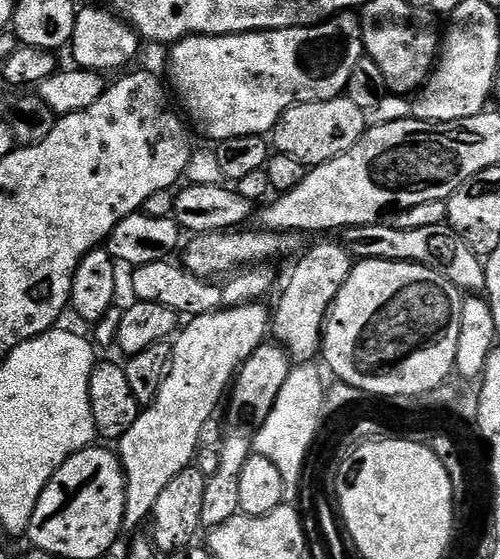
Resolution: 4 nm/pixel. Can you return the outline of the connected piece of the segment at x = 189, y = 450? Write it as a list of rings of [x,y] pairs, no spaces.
[[[264,303],[256,304],[240,304],[234,308],[220,308],[217,312],[208,312],[202,316],[194,316],[188,321],[189,324],[180,329],[176,333],[175,339],[172,341],[173,357],[169,360],[169,372],[165,375],[163,386],[159,386],[159,394],[155,398],[155,402],[144,405],[143,411],[139,414],[139,418],[135,418],[135,426],[131,426],[131,430],[127,430],[127,434],[123,434],[119,441],[119,455],[121,458],[121,469],[125,472],[125,522],[124,527],[137,528],[141,523],[150,519],[155,501],[159,499],[159,494],[163,494],[163,489],[171,483],[171,478],[175,478],[175,474],[179,474],[179,470],[190,467],[197,459],[197,450],[202,447],[203,440],[201,435],[205,432],[205,427],[209,424],[209,419],[217,412],[217,407],[222,407],[223,401],[226,399],[227,393],[230,391],[231,385],[237,375],[237,371],[243,366],[243,362],[247,362],[247,358],[251,358],[251,354],[255,354],[255,350],[259,350],[259,346],[266,343],[267,337],[271,332],[271,312],[265,309]]]

